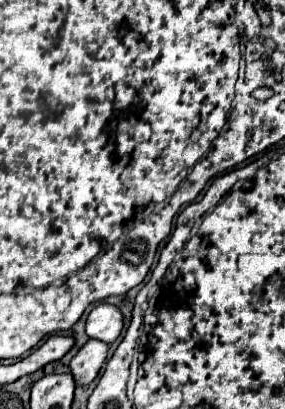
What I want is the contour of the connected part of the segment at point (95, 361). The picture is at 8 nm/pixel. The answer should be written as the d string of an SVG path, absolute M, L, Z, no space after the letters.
M90 338L70 362L76 384L80 384L80 386L90 384L98 376L106 356L108 356L108 344L102 340Z

